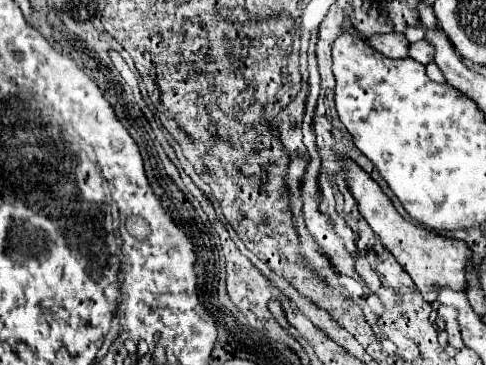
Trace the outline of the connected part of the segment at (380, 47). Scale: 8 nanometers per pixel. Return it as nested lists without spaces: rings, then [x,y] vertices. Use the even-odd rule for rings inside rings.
[[[387,33],[375,35],[367,39],[367,43],[387,57],[409,57],[409,41],[403,33]]]

